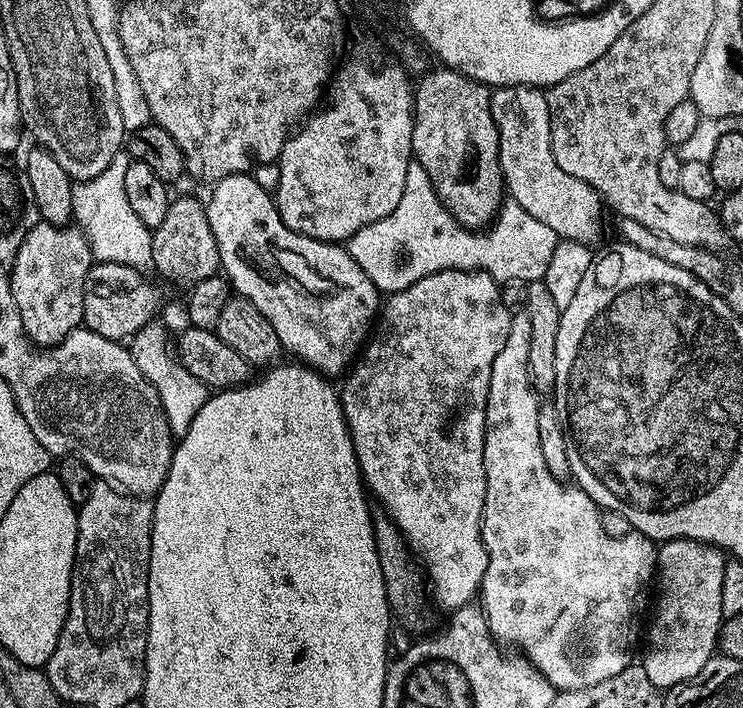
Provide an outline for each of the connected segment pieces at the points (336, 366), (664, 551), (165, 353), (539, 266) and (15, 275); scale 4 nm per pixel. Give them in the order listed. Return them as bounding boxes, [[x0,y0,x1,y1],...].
[[206,174,382,378],[642,540,726,690],[130,322,210,426],[476,198,557,282],[10,222,94,346]]

